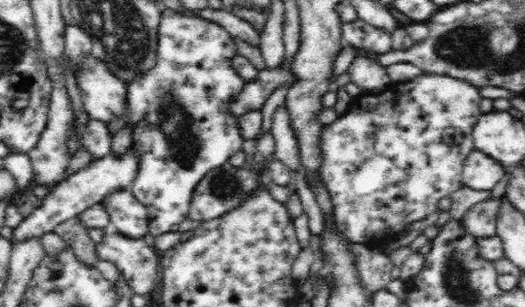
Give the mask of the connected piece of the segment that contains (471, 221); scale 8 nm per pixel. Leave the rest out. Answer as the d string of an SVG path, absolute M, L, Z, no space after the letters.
M501 199L483 200L474 204L464 212L465 230L469 234L480 238L487 238L496 234L497 216L501 208Z

